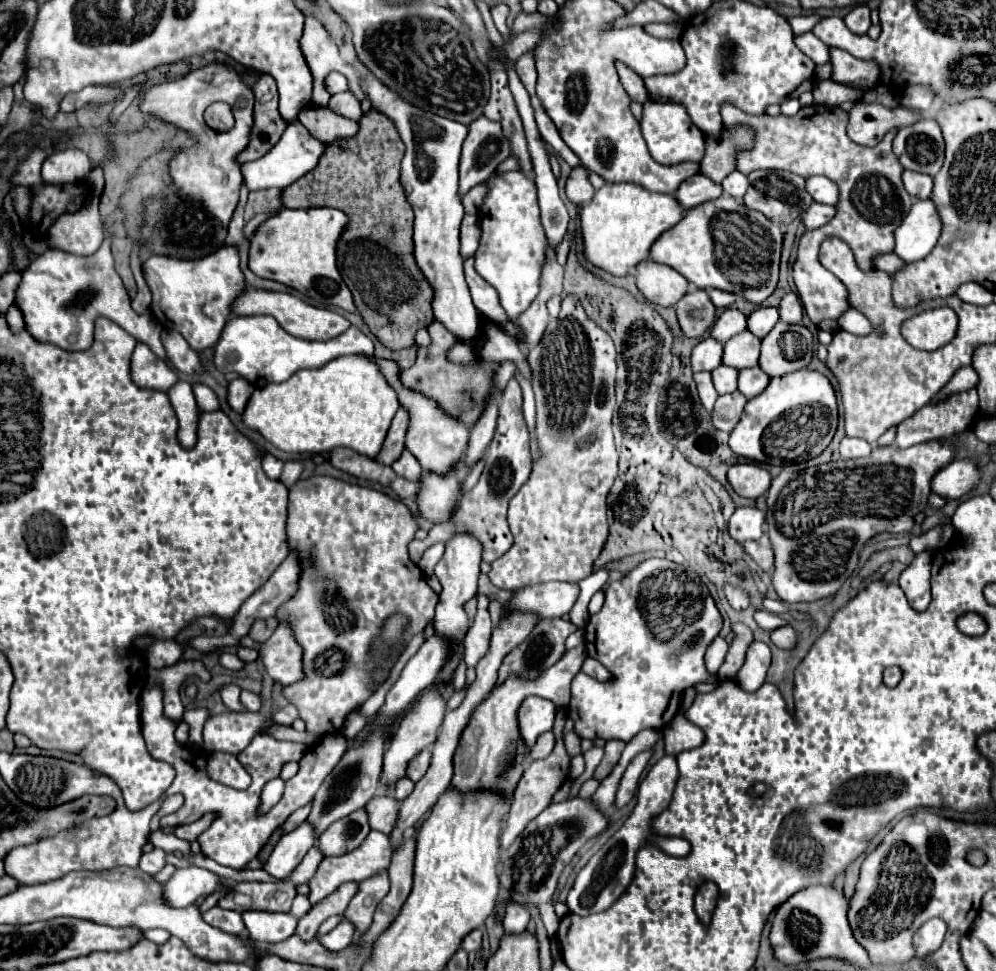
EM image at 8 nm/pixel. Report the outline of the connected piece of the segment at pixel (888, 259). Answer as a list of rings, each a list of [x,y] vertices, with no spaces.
[[[876,254],[874,256],[874,266],[878,268],[878,270],[884,270],[884,272],[890,272],[890,274],[894,274],[900,266],[904,266],[904,260],[900,260],[900,258],[896,258],[896,254]]]

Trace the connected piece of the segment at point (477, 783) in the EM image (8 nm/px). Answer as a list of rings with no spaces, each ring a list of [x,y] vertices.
[[[584,646],[568,650],[564,658],[538,674],[536,678],[520,678],[518,674],[510,674],[502,684],[496,684],[492,692],[476,706],[476,710],[470,716],[470,722],[462,730],[456,754],[454,754],[454,778],[452,784],[458,790],[476,790],[476,788],[494,788],[494,790],[508,790],[508,794],[514,792],[516,782],[520,780],[520,774],[524,770],[524,742],[520,742],[518,726],[516,726],[516,710],[520,702],[530,696],[542,696],[550,698],[556,706],[566,706],[570,700],[570,682],[580,672],[580,666],[586,658]]]

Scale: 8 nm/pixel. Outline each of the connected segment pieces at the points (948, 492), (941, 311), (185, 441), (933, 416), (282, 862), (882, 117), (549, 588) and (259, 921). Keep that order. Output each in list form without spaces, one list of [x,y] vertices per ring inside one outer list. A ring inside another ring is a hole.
[[[960,458],[938,470],[932,478],[932,492],[944,500],[962,498],[972,486],[978,484],[978,468],[974,460]]]
[[[949,307],[922,310],[902,324],[902,336],[920,350],[938,350],[956,334],[956,313]]]
[[[176,382],[168,392],[172,406],[178,416],[178,442],[182,448],[192,448],[196,444],[196,426],[198,426],[198,406],[188,382]]]
[[[976,388],[950,394],[944,400],[938,400],[938,402],[928,402],[926,406],[922,406],[920,410],[916,410],[916,414],[912,414],[910,418],[906,418],[896,428],[894,446],[898,446],[898,448],[910,448],[910,446],[924,444],[924,442],[930,442],[930,440],[954,436],[956,430],[964,430],[964,426],[968,426],[968,422],[972,422],[976,410],[978,410],[978,392],[976,392]]]
[[[304,820],[292,832],[284,834],[270,854],[264,870],[276,878],[288,878],[292,870],[300,864],[304,854],[316,844],[316,828],[312,822]]]
[[[856,102],[856,106],[850,110],[848,136],[856,144],[876,146],[888,130],[914,124],[920,118],[922,118],[920,114],[914,114],[914,112],[906,110],[904,106],[890,110],[890,108],[884,108],[880,104]]]
[[[576,582],[536,584],[516,590],[506,608],[534,610],[540,614],[540,618],[560,618],[570,612],[578,594],[580,594],[580,586]]]
[[[242,912],[248,936],[258,944],[274,944],[292,936],[298,920],[292,914],[274,912]]]

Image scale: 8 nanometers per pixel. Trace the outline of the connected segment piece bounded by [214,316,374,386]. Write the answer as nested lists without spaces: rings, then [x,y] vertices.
[[[236,316],[230,318],[218,338],[214,350],[214,366],[226,372],[238,372],[254,386],[264,386],[268,382],[284,382],[288,376],[302,368],[320,368],[332,358],[346,354],[374,354],[374,344],[358,328],[350,326],[344,334],[328,342],[310,342],[290,336],[272,316]]]

